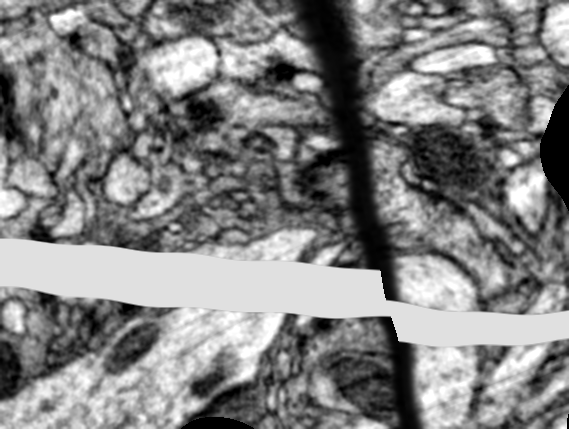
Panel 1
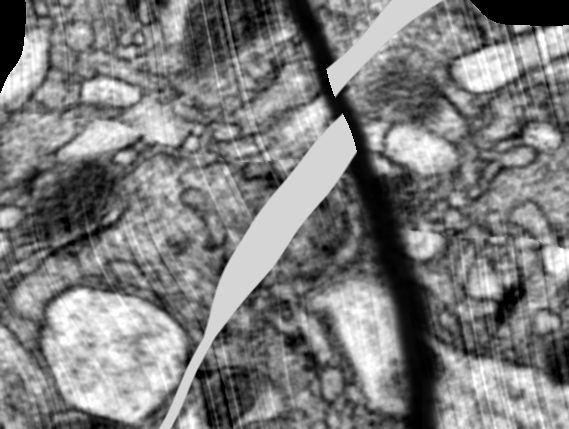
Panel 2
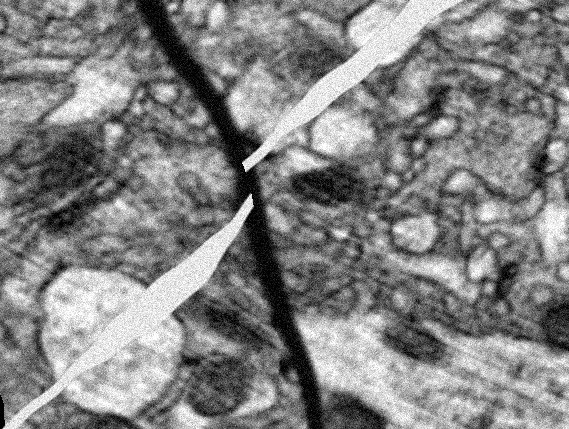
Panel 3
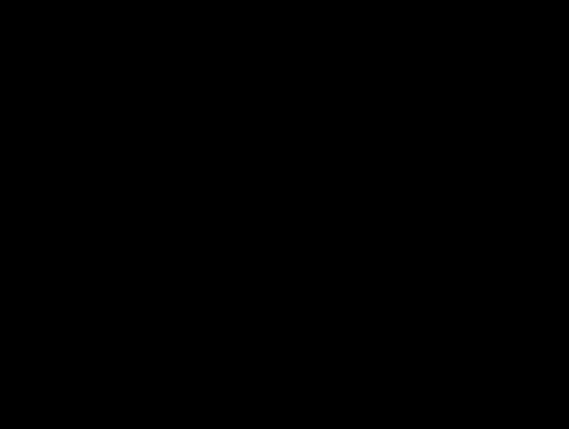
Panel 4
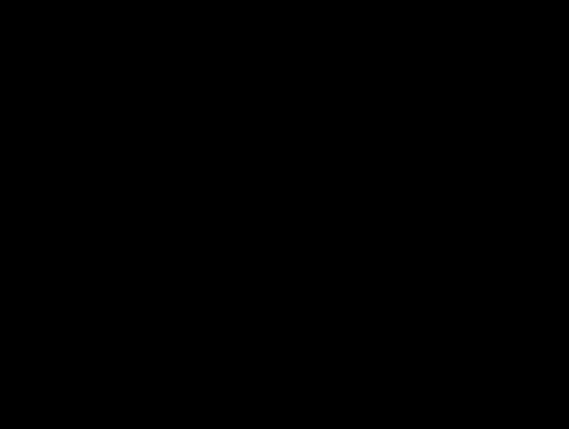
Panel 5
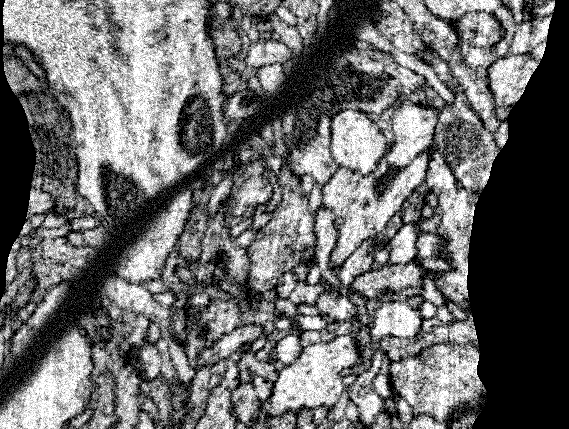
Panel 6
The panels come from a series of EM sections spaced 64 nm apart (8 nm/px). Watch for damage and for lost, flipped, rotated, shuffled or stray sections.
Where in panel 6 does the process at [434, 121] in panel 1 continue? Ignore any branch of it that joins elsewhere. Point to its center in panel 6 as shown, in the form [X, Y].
[312, 380]

